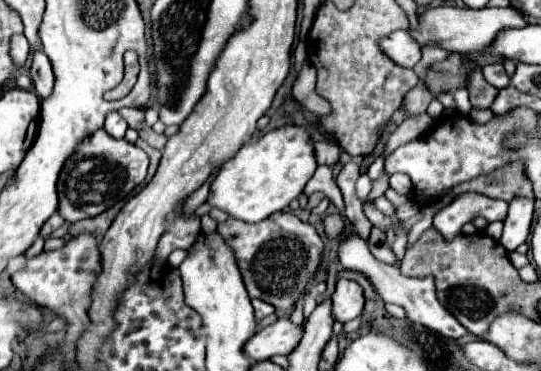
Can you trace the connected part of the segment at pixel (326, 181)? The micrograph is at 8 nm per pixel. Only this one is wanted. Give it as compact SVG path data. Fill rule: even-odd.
M318 165L316 167L316 173L314 177L306 183L304 187L304 195L312 195L316 191L322 191L338 211L344 211L344 203L342 203L342 195L340 195L340 189L336 187L336 181L334 181L334 175L332 175L332 167L328 165Z

